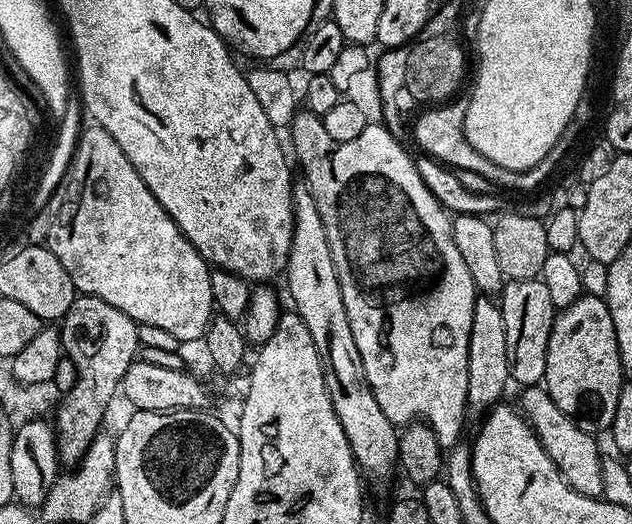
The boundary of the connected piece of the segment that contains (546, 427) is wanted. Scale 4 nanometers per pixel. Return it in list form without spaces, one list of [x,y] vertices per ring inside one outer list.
[[[544,386],[526,387],[520,393],[522,395],[519,407],[525,418],[529,420],[529,428],[537,434],[537,440],[543,445],[546,453],[553,458],[567,485],[575,489],[575,493],[583,493],[583,497],[602,498],[605,493],[601,468],[603,452],[597,448],[597,443],[593,440],[596,438],[590,432],[579,429],[579,425],[575,425],[575,421],[567,417],[567,413],[563,413],[563,409],[555,405],[555,401],[551,401]]]

